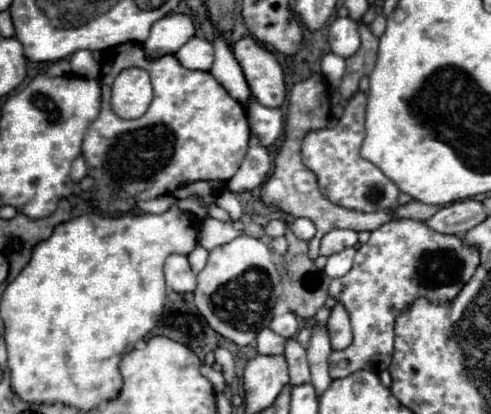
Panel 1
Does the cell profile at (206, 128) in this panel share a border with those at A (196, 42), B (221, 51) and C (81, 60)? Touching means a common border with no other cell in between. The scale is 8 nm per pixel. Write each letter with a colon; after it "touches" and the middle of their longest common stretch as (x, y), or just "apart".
A: touches (187, 67)
B: touches (226, 89)
C: touches (99, 69)

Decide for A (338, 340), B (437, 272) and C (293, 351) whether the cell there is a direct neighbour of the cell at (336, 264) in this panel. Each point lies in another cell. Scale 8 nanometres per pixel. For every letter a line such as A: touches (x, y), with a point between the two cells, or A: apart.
A: apart
B: touches (350, 268)
C: apart

